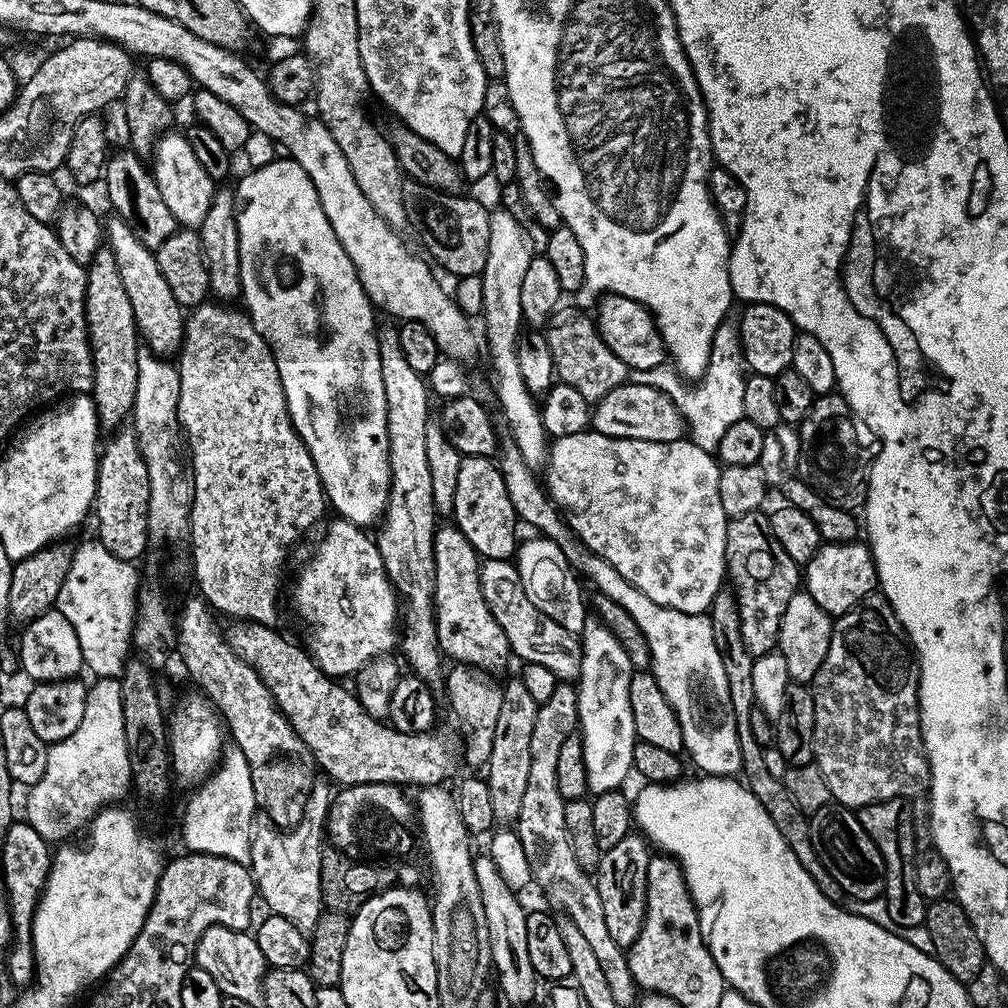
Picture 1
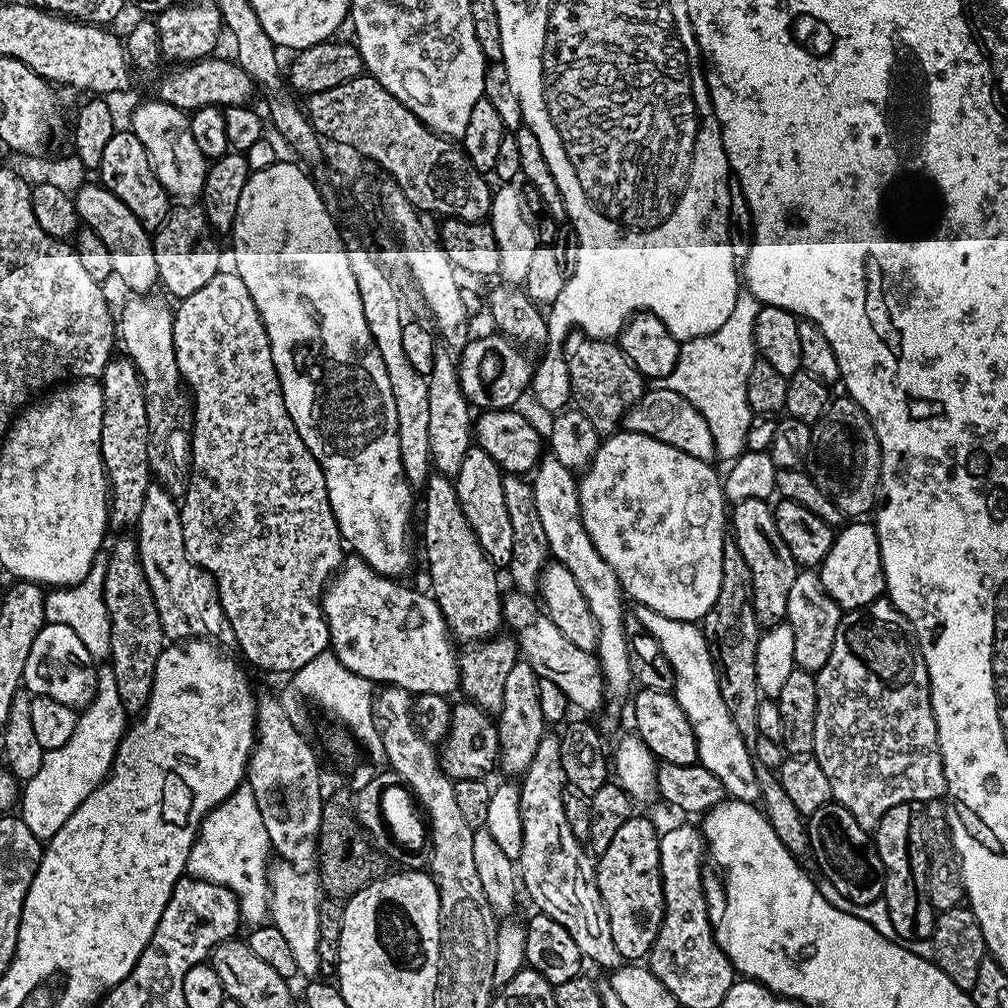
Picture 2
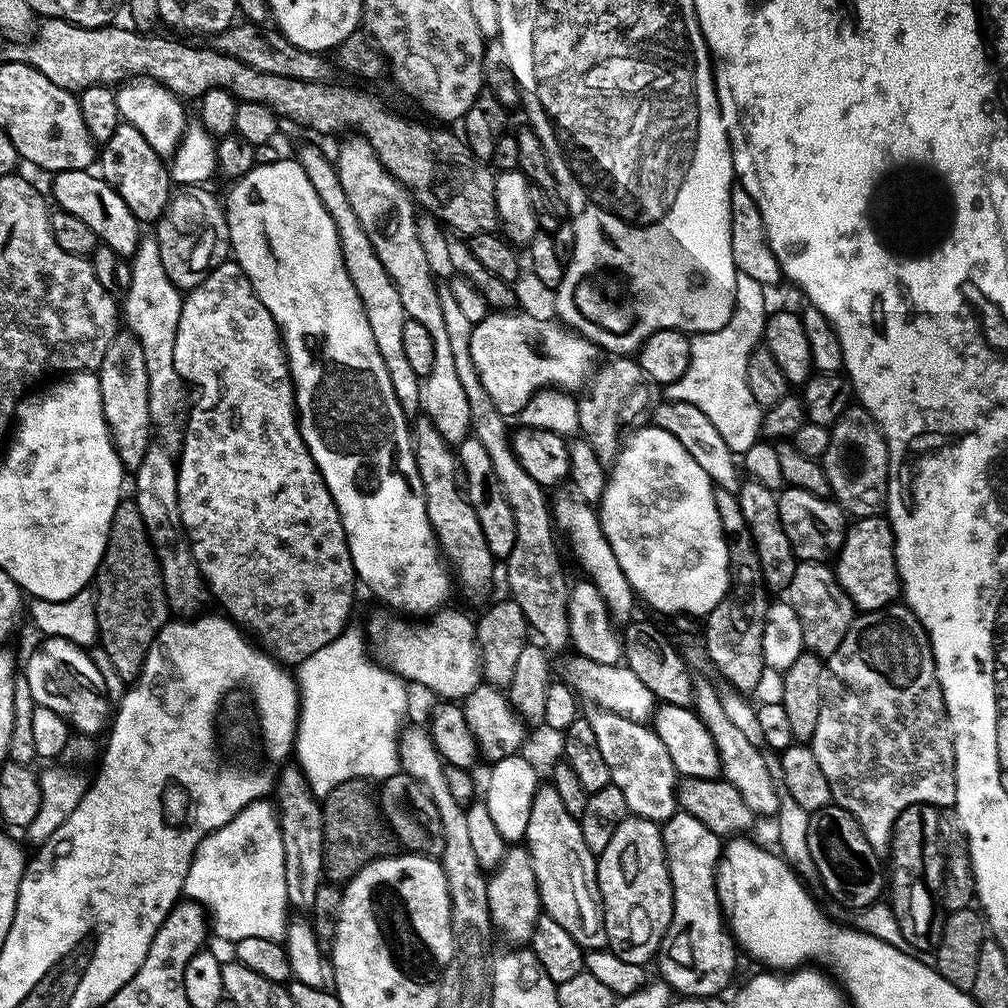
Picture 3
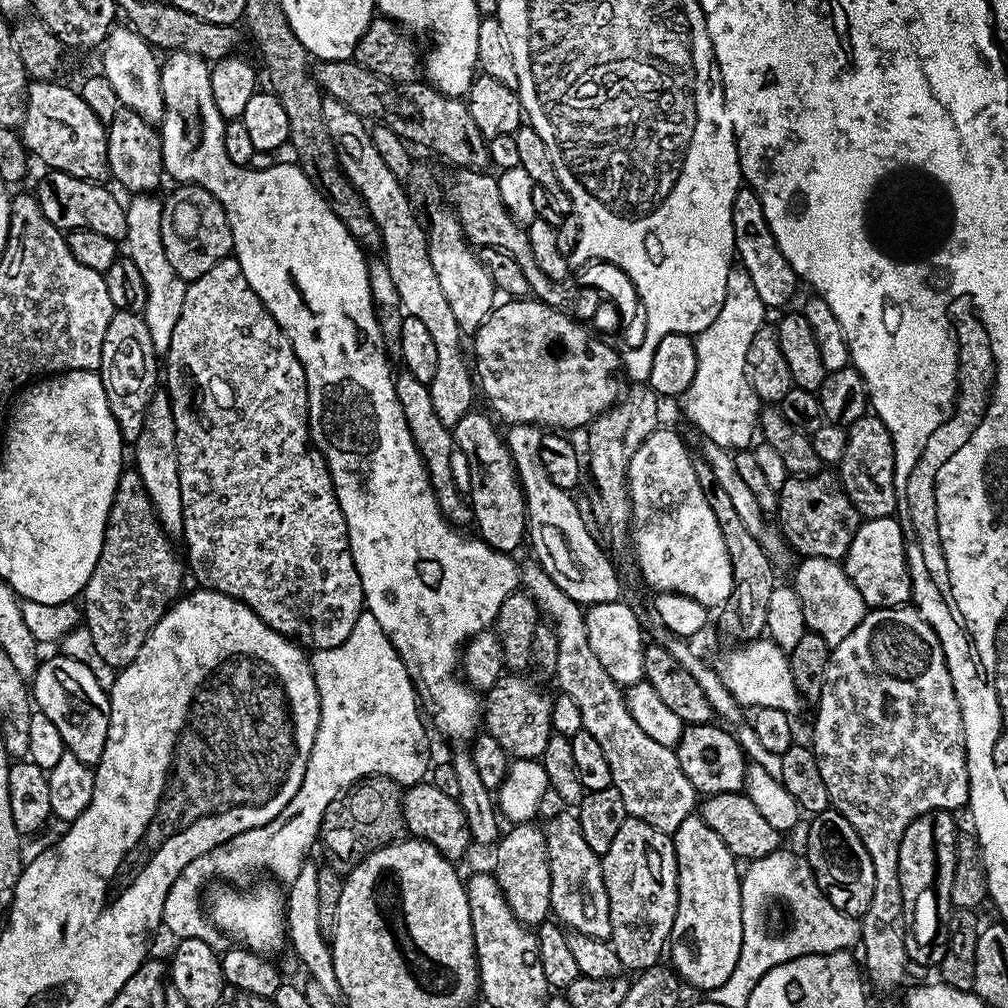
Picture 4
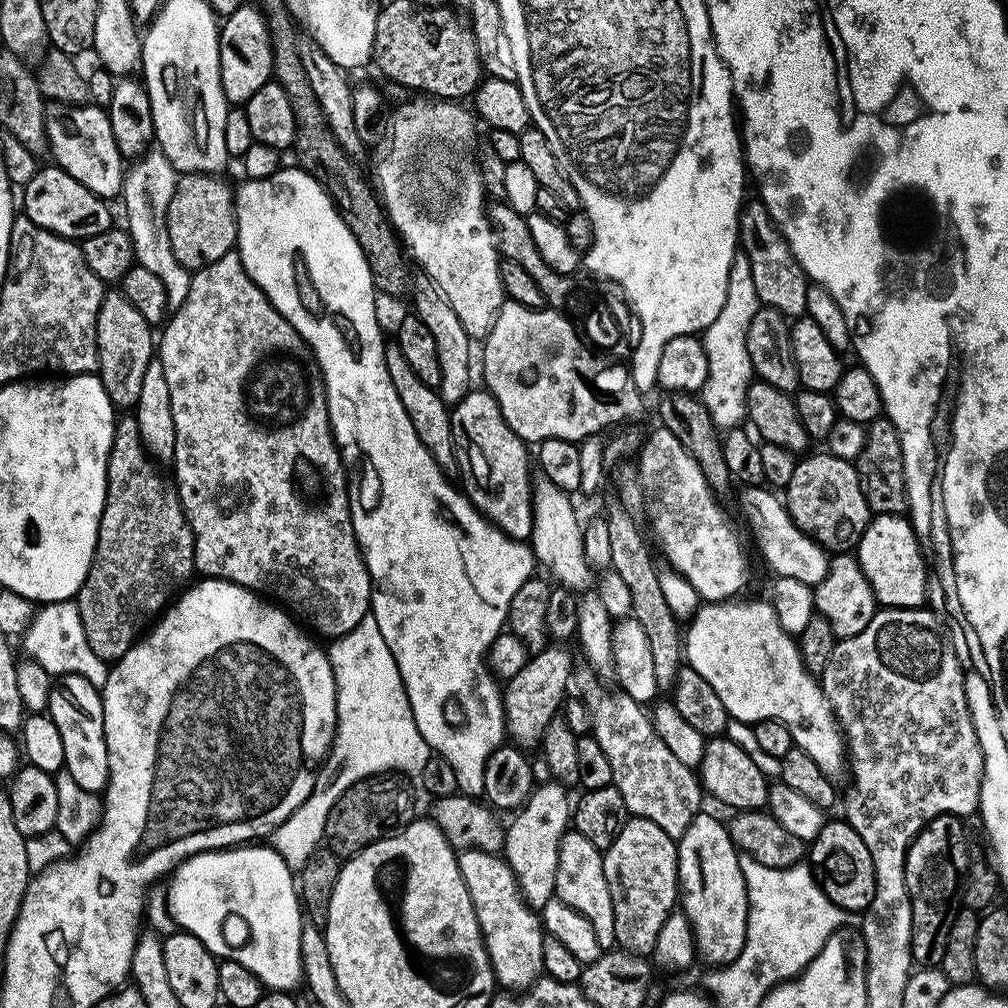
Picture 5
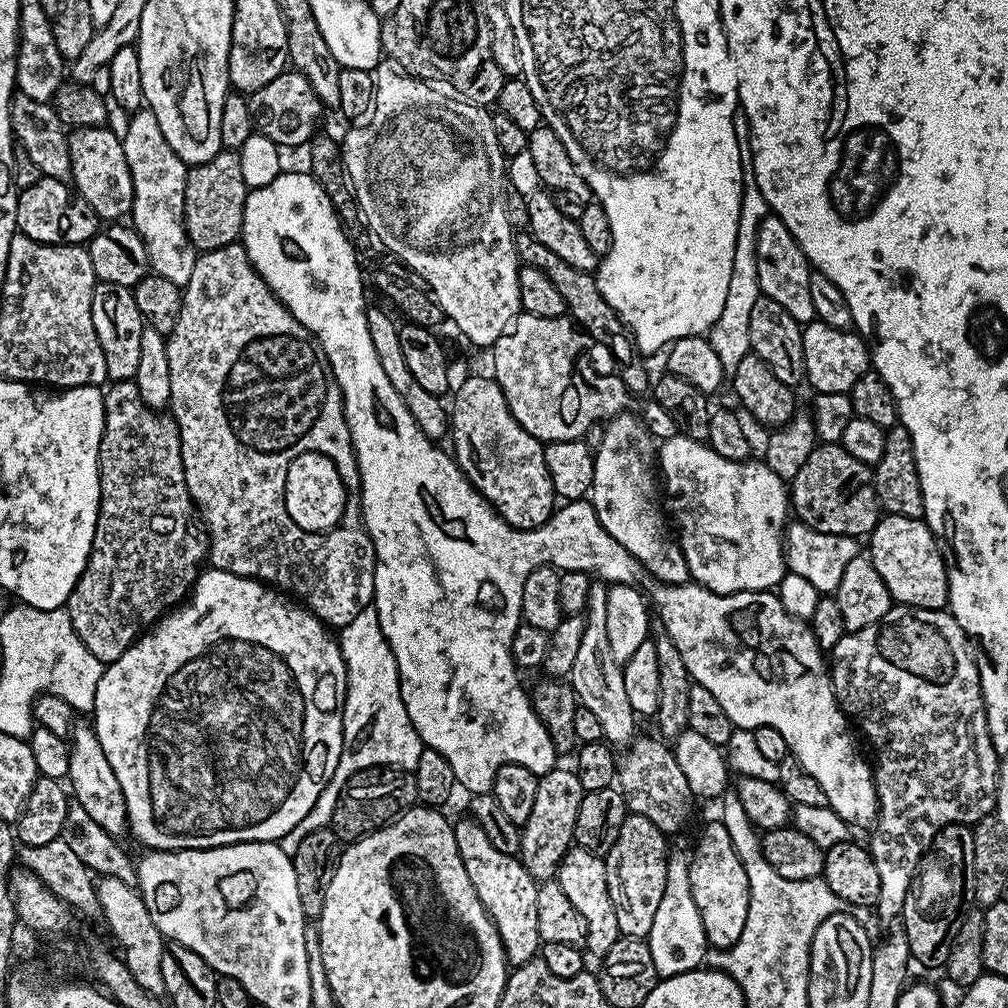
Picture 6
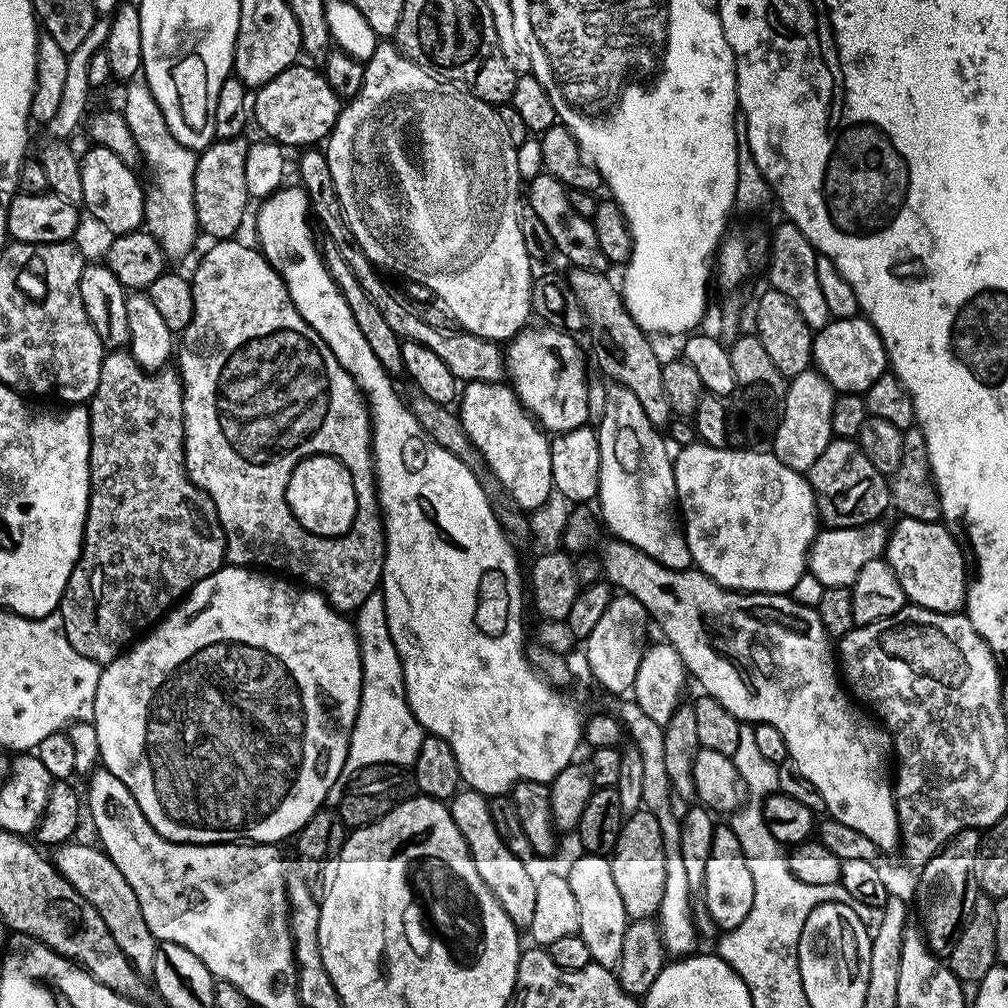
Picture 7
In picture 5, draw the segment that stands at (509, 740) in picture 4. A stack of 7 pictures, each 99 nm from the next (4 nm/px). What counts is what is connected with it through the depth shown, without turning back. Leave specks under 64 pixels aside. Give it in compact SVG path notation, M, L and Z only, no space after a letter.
M549 646L529 655L526 666L506 681L502 688L504 697L504 726L517 745L539 745L546 734L546 726L561 715L565 700L569 699L568 679L572 676L572 656L564 646Z

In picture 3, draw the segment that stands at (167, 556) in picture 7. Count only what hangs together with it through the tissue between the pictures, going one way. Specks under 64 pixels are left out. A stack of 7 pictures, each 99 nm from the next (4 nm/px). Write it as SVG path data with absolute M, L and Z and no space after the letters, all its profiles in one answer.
M121 499L114 510L106 550L94 577L94 593L98 647L106 650L114 670L118 670L124 681L135 681L150 646L156 641L156 635L170 619L160 563L148 537L146 522L142 522L142 510L138 510L135 499Z

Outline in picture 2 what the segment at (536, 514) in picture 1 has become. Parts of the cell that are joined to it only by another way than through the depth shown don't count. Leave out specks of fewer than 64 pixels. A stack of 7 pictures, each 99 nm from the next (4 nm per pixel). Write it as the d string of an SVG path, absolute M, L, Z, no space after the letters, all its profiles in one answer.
M636 604L634 610L636 620L640 623L637 625L656 639L658 646L662 646L662 654L666 654L670 662L676 701L678 706L682 706L696 735L698 763L706 770L710 770L710 774L714 774L718 782L722 782L725 793L731 799L759 801L760 790L755 777L753 749L745 733L740 732L730 710L727 709L726 702L723 701L716 673L717 662L708 648L703 627L686 620L666 618L641 604Z

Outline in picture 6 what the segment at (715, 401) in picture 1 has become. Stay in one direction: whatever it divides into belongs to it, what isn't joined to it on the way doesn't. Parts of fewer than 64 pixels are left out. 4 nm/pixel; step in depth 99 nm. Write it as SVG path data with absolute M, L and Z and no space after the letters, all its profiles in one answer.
M743 110L734 114L734 134L738 138L738 154L742 162L742 182L744 193L738 214L738 234L734 246L734 266L730 270L730 286L726 290L726 303L722 305L722 314L712 323L706 335L714 346L719 360L722 361L725 373L731 374L750 354L750 314L754 310L754 302L762 295L758 282L758 258L756 257L756 235L762 218L770 215L766 198L758 190L758 182L754 178L754 162L752 161L752 143L750 142L750 122Z

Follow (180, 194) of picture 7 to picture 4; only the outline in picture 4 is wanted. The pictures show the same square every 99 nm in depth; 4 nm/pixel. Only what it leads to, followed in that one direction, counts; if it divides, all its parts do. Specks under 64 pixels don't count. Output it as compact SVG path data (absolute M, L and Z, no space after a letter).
M136 194L131 197L132 201L127 201L124 213L126 214L126 226L128 234L126 237L126 255L138 266L138 271L142 274L142 282L146 282L146 302L144 303L143 318L146 322L146 330L150 330L150 342L154 342L154 350L158 354L167 353L170 346L170 334L174 326L178 326L178 314L182 314L182 306L186 298L188 284L170 266L170 261L166 258L166 250L162 246L162 210L164 205L161 197L156 194Z

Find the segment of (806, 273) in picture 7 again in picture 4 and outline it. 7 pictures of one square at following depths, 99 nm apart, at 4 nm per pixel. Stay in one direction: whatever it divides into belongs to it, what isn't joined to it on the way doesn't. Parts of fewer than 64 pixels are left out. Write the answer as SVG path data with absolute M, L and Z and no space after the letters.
M742 186L738 194L734 194L734 206L732 207L732 225L734 226L734 253L739 267L750 274L750 282L761 296L765 309L780 308L784 310L789 307L792 295L796 292L798 277L790 262L786 262L786 254L778 250L778 242L770 230L770 222L766 222L766 214L762 210L762 202L753 188Z

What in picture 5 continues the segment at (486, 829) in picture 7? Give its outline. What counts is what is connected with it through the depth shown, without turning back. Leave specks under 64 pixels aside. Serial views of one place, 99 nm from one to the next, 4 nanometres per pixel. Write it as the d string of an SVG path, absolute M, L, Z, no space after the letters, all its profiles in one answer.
M465 848L457 855L456 861L468 887L470 902L474 902L474 914L488 948L497 985L509 993L519 994L544 975L542 946L546 933L537 909L524 901L514 870L510 870L503 855Z

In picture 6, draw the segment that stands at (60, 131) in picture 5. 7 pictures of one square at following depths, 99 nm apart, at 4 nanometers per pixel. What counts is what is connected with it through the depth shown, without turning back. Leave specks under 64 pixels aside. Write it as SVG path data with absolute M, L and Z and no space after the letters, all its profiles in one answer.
M108 126L77 128L68 138L70 162L72 163L71 183L80 199L86 201L104 222L119 221L121 218L127 217L132 211L132 179L130 178L130 166L126 166L124 141L117 133L115 136L110 129L111 127Z

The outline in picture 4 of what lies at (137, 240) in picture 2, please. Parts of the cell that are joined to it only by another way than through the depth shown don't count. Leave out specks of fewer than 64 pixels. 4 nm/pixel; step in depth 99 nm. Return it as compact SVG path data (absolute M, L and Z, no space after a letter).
M48 170L41 175L35 185L34 195L40 204L42 214L53 226L61 230L73 228L89 228L98 230L98 234L106 234L106 238L117 242L123 241L128 234L126 226L125 205L105 185L100 182L74 178L65 172Z

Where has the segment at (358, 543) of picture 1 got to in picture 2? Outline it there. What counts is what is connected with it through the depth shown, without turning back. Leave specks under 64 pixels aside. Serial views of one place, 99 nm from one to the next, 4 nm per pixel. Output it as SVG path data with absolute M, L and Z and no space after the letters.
M348 558L325 588L322 603L324 617L328 620L331 651L346 670L357 672L377 685L393 684L413 694L429 692L448 696L457 691L460 683L458 652L455 647L452 649L454 640L442 618L442 610L427 591L411 592L393 577L375 572L365 560Z

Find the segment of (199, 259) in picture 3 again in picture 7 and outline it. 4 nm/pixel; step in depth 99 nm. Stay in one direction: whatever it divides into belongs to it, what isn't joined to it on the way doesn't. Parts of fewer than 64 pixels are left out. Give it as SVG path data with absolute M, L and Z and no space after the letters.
M215 139L196 157L194 170L194 210L196 226L201 233L212 236L213 241L230 240L244 224L248 212L248 187L246 186L246 154L249 141Z

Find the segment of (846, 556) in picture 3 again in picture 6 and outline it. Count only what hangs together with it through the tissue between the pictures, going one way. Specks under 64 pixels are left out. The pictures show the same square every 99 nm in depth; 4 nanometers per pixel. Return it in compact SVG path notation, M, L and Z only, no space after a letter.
M881 515L866 543L866 555L897 605L937 610L947 605L949 567L936 536L923 519Z

